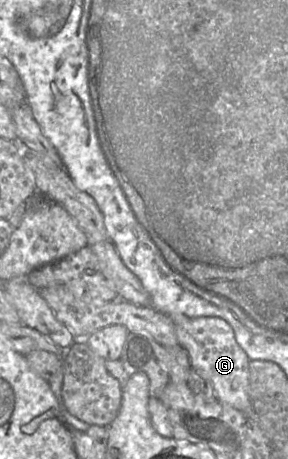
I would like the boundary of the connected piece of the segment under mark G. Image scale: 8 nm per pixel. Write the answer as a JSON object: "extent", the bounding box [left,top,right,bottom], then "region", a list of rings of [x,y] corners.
{"extent":[169,314,254,420],"region":[[[171,314],[169,317],[175,326],[180,345],[189,355],[191,368],[212,383],[216,399],[254,420],[249,397],[250,359],[237,343],[232,327],[218,317],[189,318],[182,314]]]}

